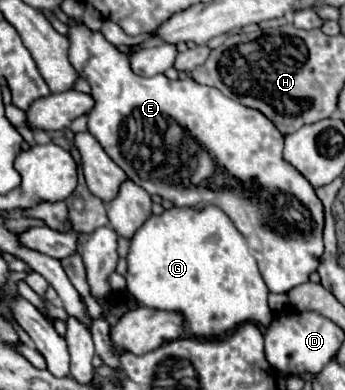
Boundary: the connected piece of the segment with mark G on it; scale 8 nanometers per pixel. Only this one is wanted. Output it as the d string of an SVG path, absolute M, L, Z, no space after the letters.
M204 206L202 210L168 208L160 216L152 214L130 240L126 284L128 292L140 304L182 314L184 332L194 338L222 338L240 324L254 322L268 326L272 318L272 310L268 306L268 286L258 272L256 258L250 254L246 238L218 206Z

